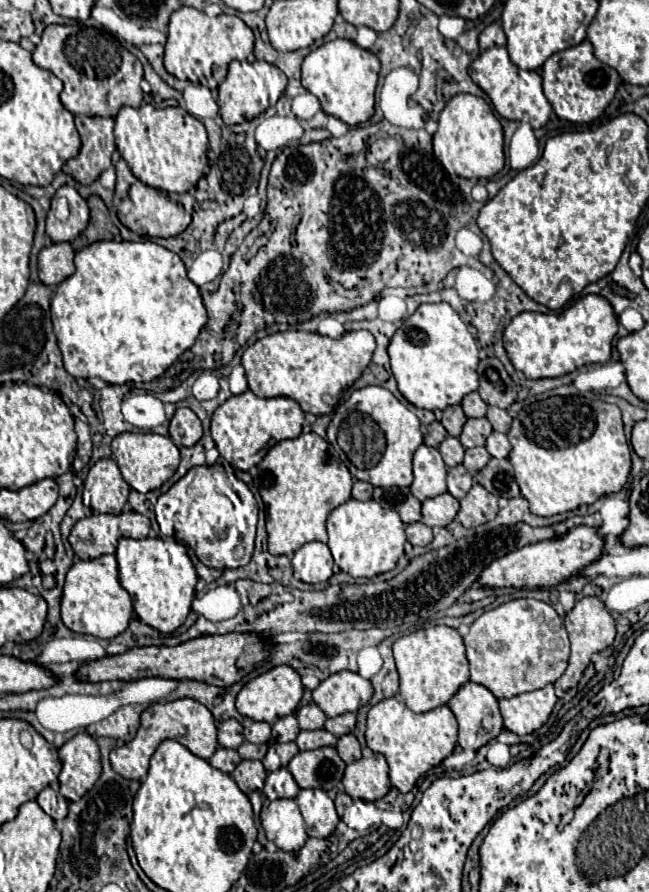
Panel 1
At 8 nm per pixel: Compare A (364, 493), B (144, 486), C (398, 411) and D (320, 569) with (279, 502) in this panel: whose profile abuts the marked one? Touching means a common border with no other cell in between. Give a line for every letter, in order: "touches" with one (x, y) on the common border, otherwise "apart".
A: touches (351, 489)
B: apart
C: touches (340, 458)
D: touches (308, 542)

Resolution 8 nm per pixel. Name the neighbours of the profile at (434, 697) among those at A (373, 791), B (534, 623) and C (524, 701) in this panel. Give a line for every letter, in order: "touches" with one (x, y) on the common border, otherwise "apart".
A: apart
B: touches (466, 658)
C: apart

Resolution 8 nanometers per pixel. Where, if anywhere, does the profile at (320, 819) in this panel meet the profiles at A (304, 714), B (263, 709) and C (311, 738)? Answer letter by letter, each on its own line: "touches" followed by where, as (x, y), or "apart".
A: apart
B: apart
C: apart

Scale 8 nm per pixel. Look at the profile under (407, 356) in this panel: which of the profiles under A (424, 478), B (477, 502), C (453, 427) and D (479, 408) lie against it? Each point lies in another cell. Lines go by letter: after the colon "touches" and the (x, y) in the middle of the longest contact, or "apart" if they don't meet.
A: apart
B: apart
C: touches (451, 405)
D: touches (466, 394)

